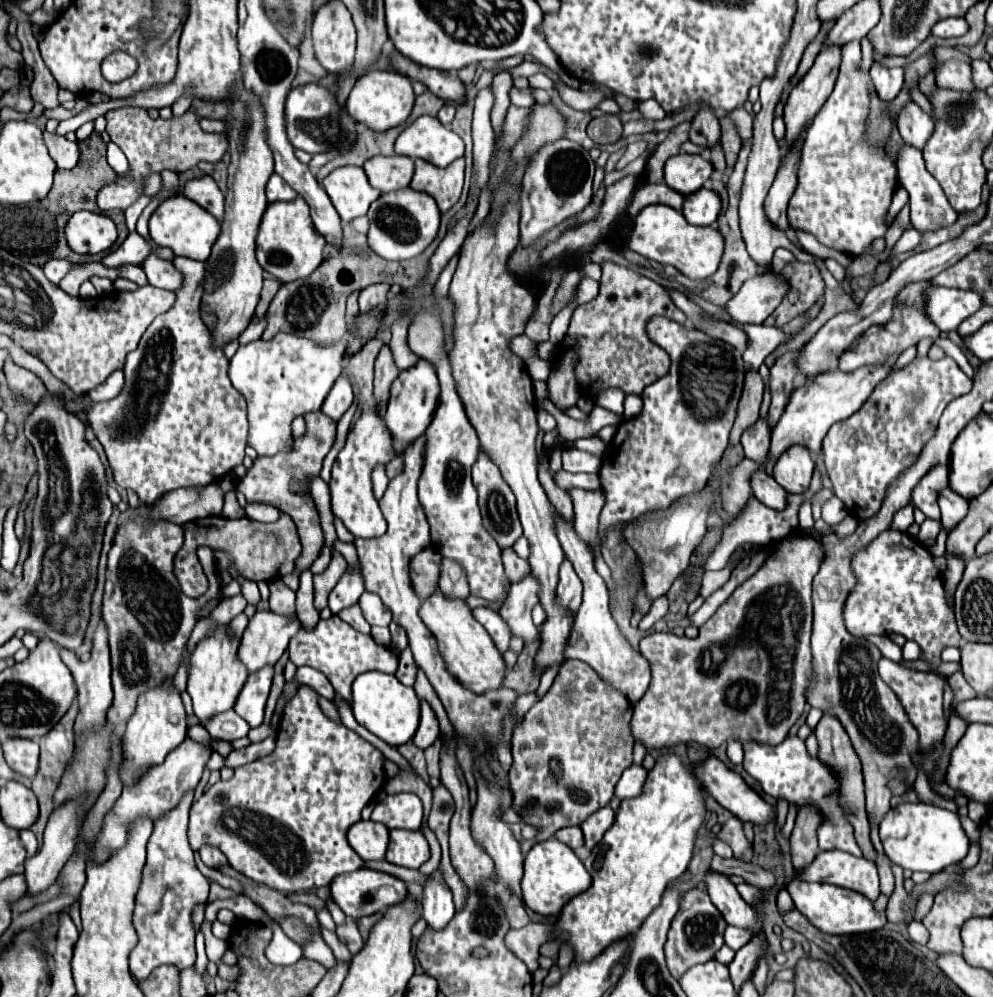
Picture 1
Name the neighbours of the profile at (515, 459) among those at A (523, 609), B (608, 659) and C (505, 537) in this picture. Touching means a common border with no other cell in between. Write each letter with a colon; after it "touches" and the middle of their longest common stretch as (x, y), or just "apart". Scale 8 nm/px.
A: touches (540, 584)
B: touches (556, 536)
C: touches (508, 486)

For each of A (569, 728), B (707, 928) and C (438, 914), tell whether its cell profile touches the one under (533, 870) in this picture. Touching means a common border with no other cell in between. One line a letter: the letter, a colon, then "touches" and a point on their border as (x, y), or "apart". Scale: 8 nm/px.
A: touches (537, 842)
B: apart
C: apart

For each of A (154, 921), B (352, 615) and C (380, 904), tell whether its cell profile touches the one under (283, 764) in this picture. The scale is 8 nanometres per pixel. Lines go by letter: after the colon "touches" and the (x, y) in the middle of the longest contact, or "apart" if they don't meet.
A: touches (187, 828)
B: apart
C: touches (346, 873)

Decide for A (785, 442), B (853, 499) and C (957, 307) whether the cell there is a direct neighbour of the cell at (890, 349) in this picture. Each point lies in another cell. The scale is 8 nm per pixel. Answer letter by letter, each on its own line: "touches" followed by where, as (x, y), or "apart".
A: touches (866, 365)
B: touches (959, 366)
C: touches (925, 314)

